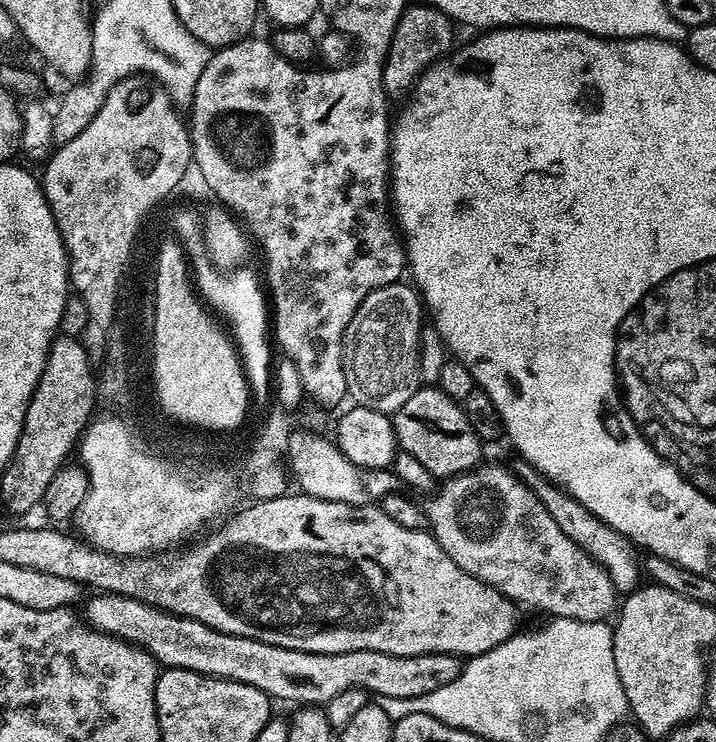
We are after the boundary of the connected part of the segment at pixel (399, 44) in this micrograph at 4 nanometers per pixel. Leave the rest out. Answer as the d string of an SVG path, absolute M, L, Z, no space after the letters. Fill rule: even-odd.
M426 2L415 4L404 9L402 18L394 30L388 56L384 59L384 91L392 98L396 98L399 92L411 93L426 71L437 62L443 61L454 48L454 43L452 44L454 24L447 14L430 7Z

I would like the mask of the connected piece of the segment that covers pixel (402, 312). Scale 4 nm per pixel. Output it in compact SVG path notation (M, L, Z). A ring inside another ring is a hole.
M397 282L374 290L358 306L344 331L344 369L353 405L389 414L396 412L422 387L420 379L420 312L422 297L411 283Z

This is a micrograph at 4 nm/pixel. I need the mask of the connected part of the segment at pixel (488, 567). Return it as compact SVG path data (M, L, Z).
M478 466L471 472L465 473L463 476L453 476L443 481L442 487L438 494L431 497L432 505L427 505L428 523L432 537L439 542L442 550L446 550L446 554L458 566L462 566L462 570L466 570L466 574L470 574L474 578L478 578L482 582L486 582L494 590L498 590L503 596L515 602L517 605L525 604L528 608L537 608L540 612L549 612L547 615L552 618L561 620L581 620L582 622L594 622L595 620L604 622L613 615L614 609L618 604L618 593L616 587L610 582L610 578L606 574L606 570L598 562L594 562L587 554L579 548L574 542L570 542L570 538L566 538L566 534L562 534L558 522L554 522L554 518L550 518L546 506L542 506L542 502L538 502L538 498L534 494L534 490L530 490L524 485L517 476L512 475L507 467L504 468L484 468Z

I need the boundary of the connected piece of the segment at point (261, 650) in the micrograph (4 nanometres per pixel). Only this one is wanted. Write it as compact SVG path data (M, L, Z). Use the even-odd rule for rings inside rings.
M96 594L92 601L88 604L88 616L86 620L91 627L97 632L104 632L107 636L115 636L117 640L124 640L128 644L135 644L144 652L149 652L155 658L157 665L164 668L185 668L186 670L194 670L201 672L203 676L216 676L219 680L233 680L234 682L242 682L246 686L254 686L258 690L262 690L273 701L289 700L292 706L324 706L327 705L330 698L334 698L343 692L359 690L371 694L373 697L385 696L386 698L418 698L422 694L431 694L434 690L438 690L438 686L446 686L446 682L454 682L454 678L458 678L462 667L461 657L451 656L450 654L418 654L417 656L391 656L390 654L382 654L378 650L354 650L353 652L343 652L342 654L326 654L325 652L303 652L302 650L290 650L282 646L274 646L266 642L258 642L254 638L242 638L234 634L226 634L214 630L210 626L206 626L197 620L191 620L185 616L176 616L173 612L166 612L163 608L155 608L153 604L146 604L143 600L136 600L133 596L114 596L111 594Z

